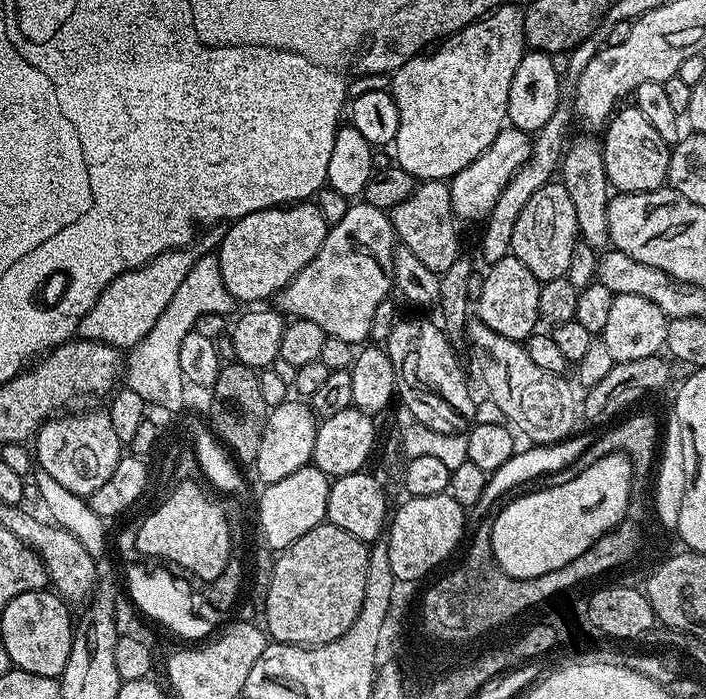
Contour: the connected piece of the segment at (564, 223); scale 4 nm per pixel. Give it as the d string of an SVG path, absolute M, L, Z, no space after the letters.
M558 180L536 190L524 204L511 236L511 255L519 258L541 283L567 277L573 250L578 243L577 215L569 191Z

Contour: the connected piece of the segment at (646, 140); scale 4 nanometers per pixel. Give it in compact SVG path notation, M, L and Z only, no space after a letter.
M634 106L621 107L603 129L604 165L608 183L617 193L655 192L665 187L668 178L669 141L658 134L658 130L642 110Z

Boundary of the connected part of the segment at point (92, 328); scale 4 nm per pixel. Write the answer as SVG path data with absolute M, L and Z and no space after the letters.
M182 247L163 252L154 259L148 260L141 268L132 268L129 272L124 272L118 278L111 280L102 290L102 294L96 297L94 306L90 306L88 313L80 319L79 335L86 340L101 340L104 344L110 344L121 350L135 348L139 340L146 338L146 334L152 329L154 322L158 322L162 310L166 310L166 306L174 297L178 286L182 286L182 278L186 278L186 274L192 269L194 256L191 256L188 251L187 247Z

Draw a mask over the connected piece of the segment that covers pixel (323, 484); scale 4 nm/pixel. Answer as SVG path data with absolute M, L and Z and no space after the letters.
M314 466L299 468L294 470L294 474L286 474L286 478L265 483L260 509L256 512L260 519L260 532L264 535L263 543L269 549L283 550L302 538L302 534L314 530L314 526L325 523L329 483L330 477Z

